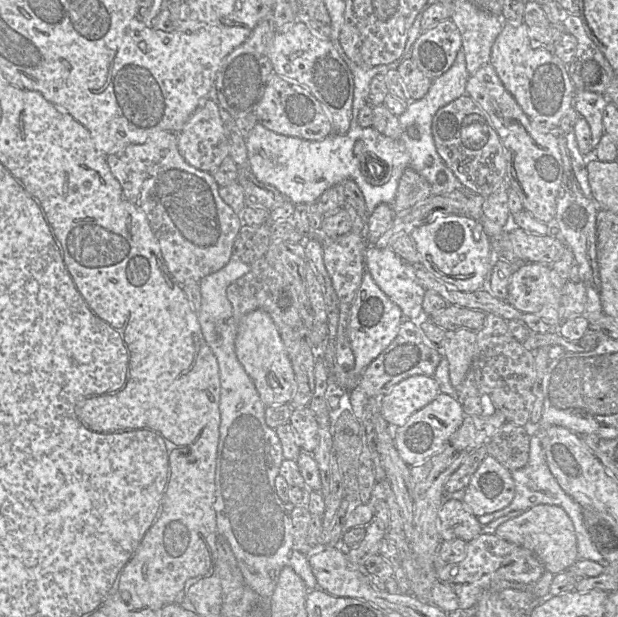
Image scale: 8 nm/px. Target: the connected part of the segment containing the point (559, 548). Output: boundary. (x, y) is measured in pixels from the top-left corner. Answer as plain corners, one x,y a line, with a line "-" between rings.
539,504
502,523
495,534
531,551
552,574
568,571
578,559
577,538
572,520
560,506

